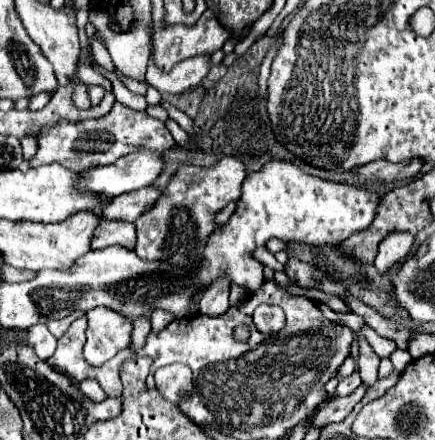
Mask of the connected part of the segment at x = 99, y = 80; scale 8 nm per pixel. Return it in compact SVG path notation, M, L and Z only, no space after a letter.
M78 63L77 78L84 84L100 85L108 92L112 92L112 83L91 67Z

